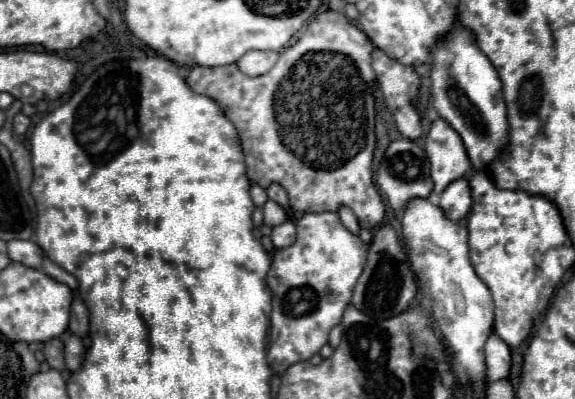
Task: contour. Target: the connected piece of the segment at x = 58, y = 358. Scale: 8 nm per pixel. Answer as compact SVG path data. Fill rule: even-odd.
M54 338L54 340L46 342L46 346L44 346L44 356L46 356L46 362L48 362L52 368L62 370L62 368L64 368L62 340L60 340L60 338Z

